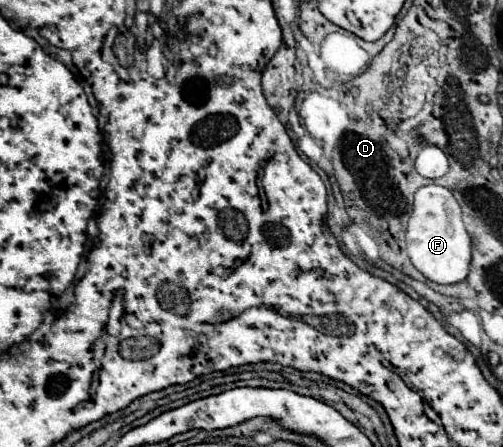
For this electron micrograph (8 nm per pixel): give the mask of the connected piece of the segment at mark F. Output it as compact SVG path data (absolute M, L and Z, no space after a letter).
M429 184L415 192L413 214L407 226L407 252L413 266L435 284L455 284L467 276L471 238L463 226L461 208L447 188Z

